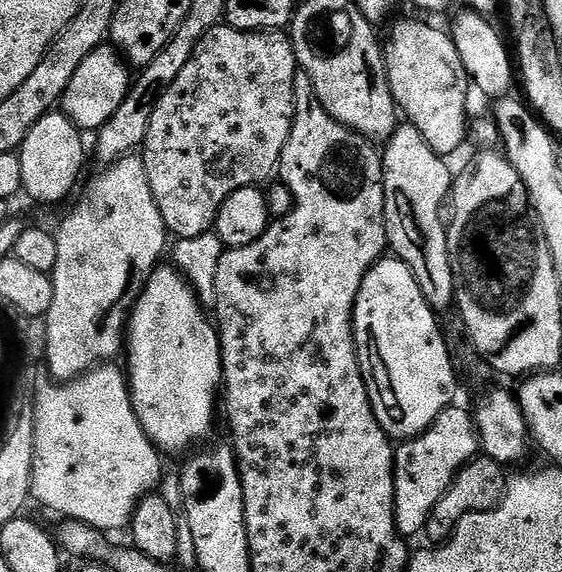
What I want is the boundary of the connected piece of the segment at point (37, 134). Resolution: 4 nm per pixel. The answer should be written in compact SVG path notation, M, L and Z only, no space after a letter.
M52 112L41 116L37 124L25 136L17 153L21 160L21 180L23 190L39 202L63 202L71 194L71 189L79 182L83 170L83 138L79 127L74 126L66 114Z

